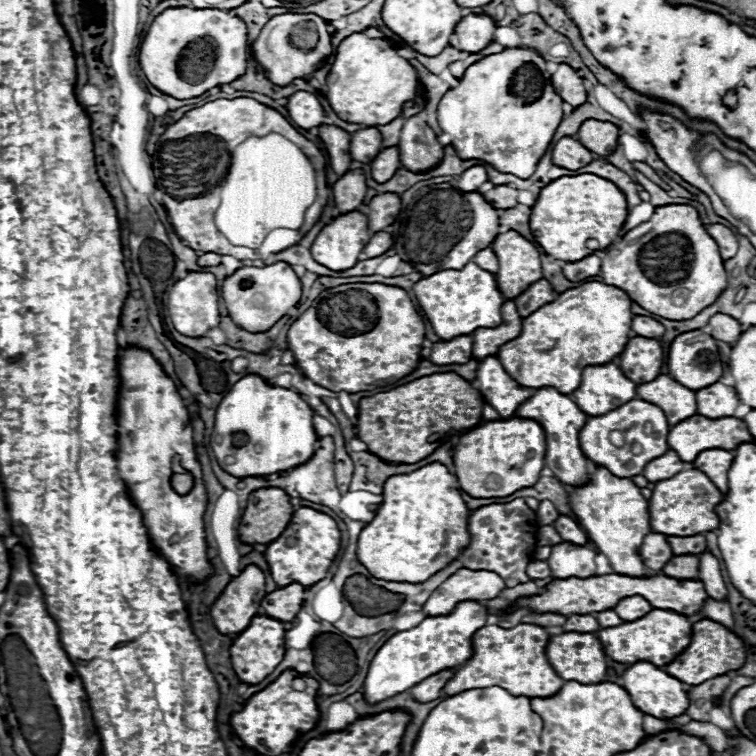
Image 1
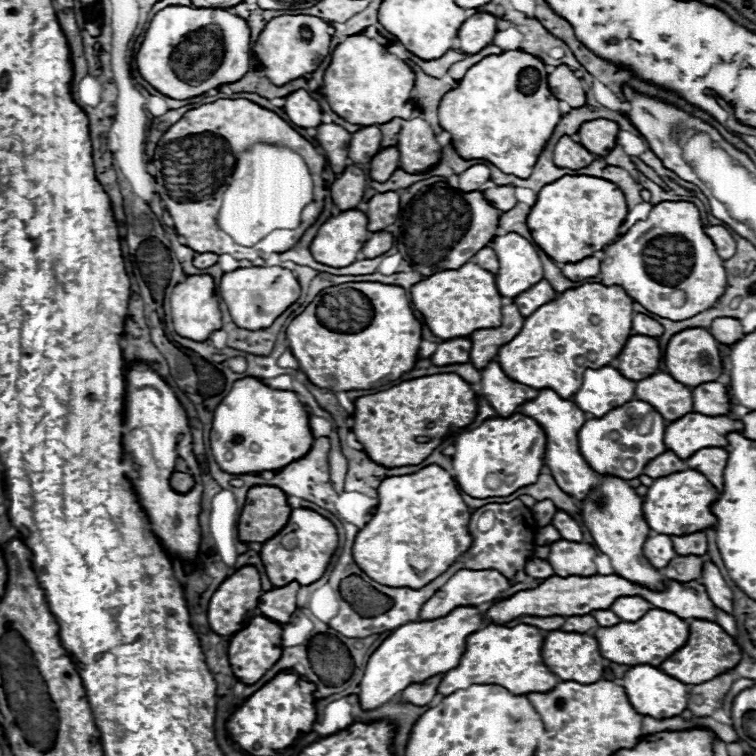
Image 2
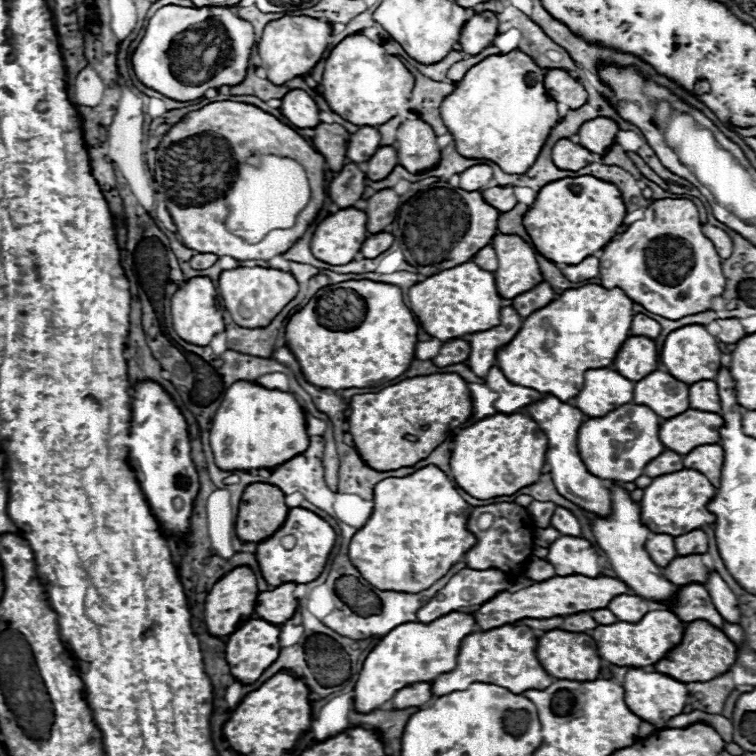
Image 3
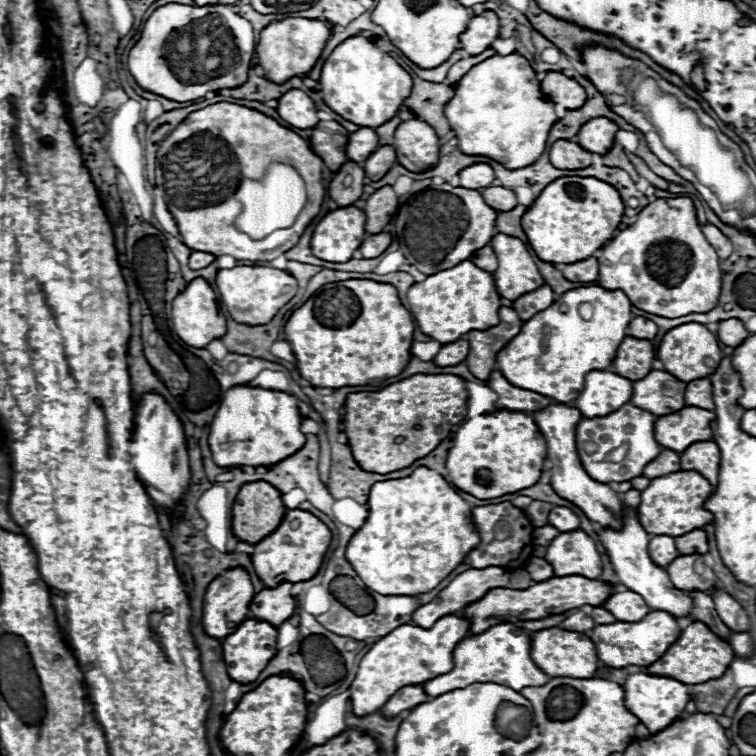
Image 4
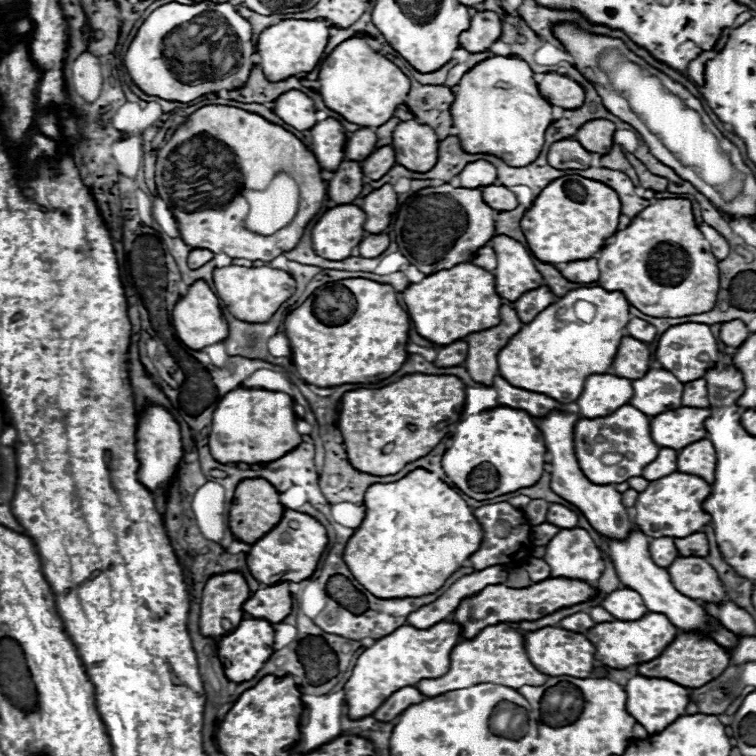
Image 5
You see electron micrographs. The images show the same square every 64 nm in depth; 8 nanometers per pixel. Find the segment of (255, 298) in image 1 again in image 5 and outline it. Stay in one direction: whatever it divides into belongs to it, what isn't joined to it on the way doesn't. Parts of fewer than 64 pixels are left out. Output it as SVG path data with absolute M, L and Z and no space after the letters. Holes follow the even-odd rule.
M232 264L214 270L214 288L234 318L240 318L242 322L268 322L268 318L272 318L272 314L294 294L296 280L278 268L244 268Z

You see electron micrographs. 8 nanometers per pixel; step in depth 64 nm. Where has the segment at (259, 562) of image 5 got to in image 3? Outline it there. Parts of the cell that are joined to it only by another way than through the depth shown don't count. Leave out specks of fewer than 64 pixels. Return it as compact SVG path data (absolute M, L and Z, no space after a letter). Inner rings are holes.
M290 508L286 522L270 538L266 538L258 544L256 560L260 564L260 572L262 572L264 580L270 586L280 586L284 582L308 584L308 582L316 580L320 576L320 572L324 570L328 556L334 548L334 542L336 542L336 532L326 520L322 520L320 516L316 516L314 512L310 512L306 508ZM288 534L296 538L296 546L292 550L286 550L280 544L280 540Z

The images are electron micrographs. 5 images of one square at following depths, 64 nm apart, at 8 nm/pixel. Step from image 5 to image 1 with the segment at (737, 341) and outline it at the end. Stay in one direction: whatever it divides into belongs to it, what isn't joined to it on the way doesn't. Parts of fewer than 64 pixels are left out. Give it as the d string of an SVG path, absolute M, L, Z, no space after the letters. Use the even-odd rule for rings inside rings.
M714 314L708 320L708 326L710 326L710 336L714 336L716 340L722 340L722 342L728 342L728 344L736 342L742 334L740 322L728 314Z

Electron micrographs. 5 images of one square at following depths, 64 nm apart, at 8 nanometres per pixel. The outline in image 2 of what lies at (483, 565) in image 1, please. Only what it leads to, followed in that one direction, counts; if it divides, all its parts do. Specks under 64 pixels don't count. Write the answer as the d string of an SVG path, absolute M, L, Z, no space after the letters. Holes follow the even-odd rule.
M514 500L508 504L486 504L472 512L468 530L470 530L474 542L472 542L470 550L460 556L460 562L464 562L466 568L470 568L470 570L500 570L500 574L504 574L510 584L522 582L526 578L524 566L526 566L528 558L534 556L534 546L536 546L534 536L538 530L534 514L528 506L524 506L520 500ZM484 512L494 512L494 516L496 516L496 524L488 532L480 532L476 526L478 518Z

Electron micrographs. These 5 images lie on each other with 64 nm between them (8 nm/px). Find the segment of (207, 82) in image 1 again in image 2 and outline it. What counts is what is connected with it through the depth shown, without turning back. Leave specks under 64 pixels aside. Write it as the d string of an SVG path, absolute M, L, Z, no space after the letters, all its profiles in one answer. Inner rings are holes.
M168 6L152 18L152 22L144 34L144 42L136 54L136 66L138 66L138 72L142 74L142 78L148 84L152 84L158 92L162 92L164 96L170 96L174 100L186 100L186 98L200 96L200 94L208 92L210 88L218 88L222 84L240 80L248 72L250 52L252 52L250 26L246 24L246 20L230 14L224 8Z

